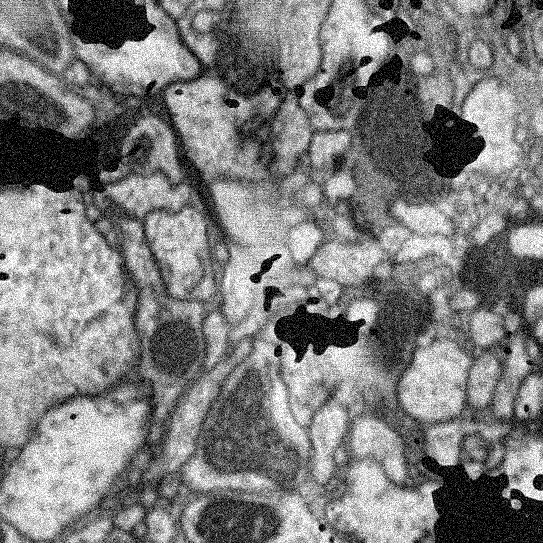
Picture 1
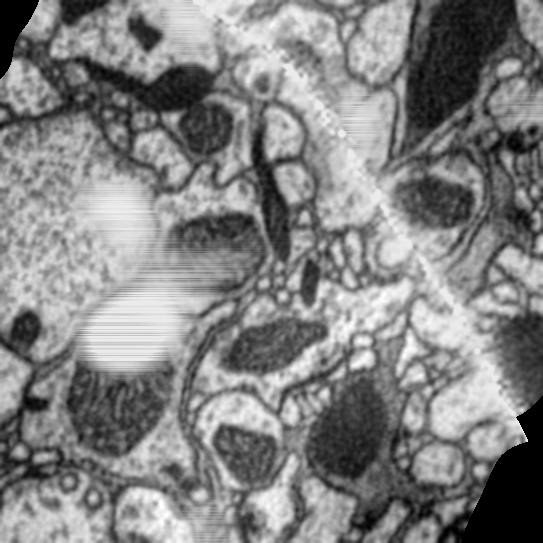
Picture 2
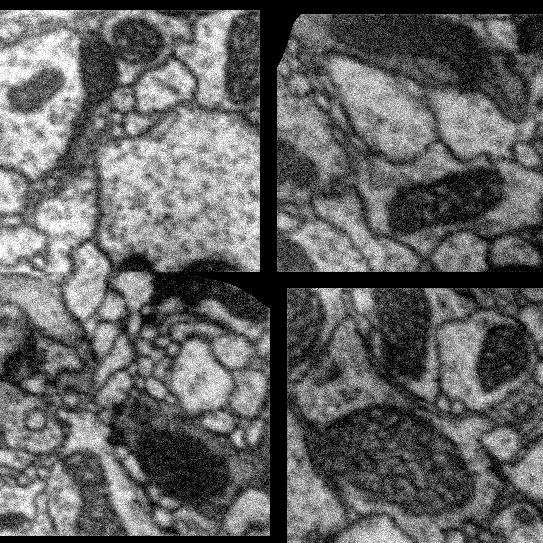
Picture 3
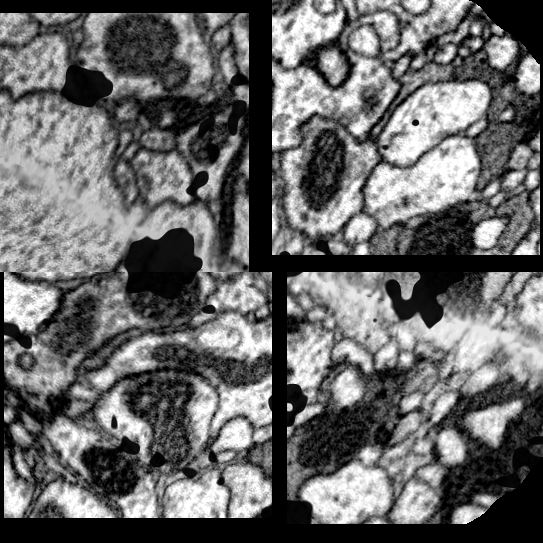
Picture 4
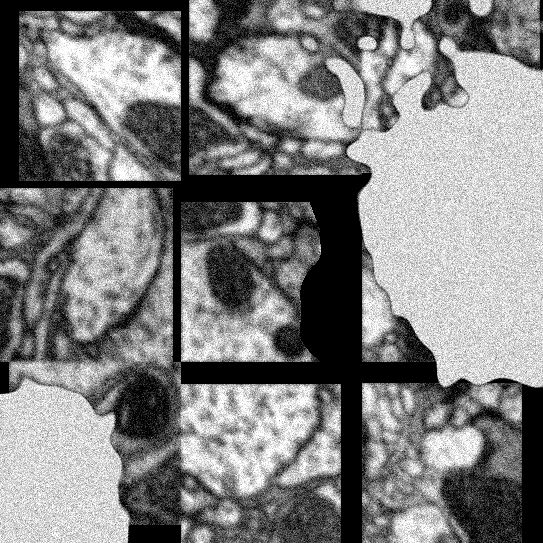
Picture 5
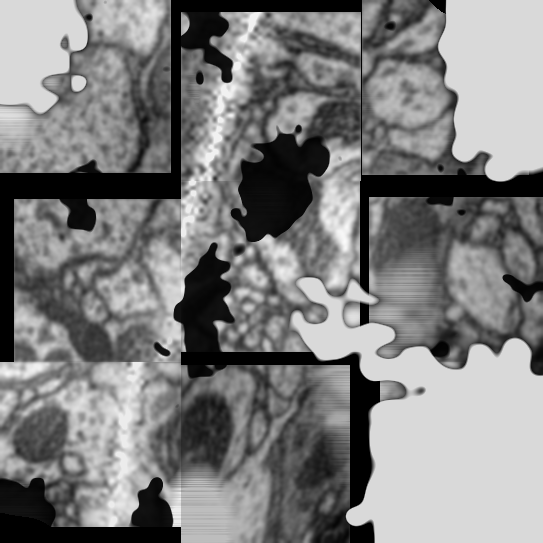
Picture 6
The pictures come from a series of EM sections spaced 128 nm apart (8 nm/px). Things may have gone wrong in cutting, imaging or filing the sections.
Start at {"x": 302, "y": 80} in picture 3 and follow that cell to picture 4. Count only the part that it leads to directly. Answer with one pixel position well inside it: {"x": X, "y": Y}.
{"x": 446, "y": 53}

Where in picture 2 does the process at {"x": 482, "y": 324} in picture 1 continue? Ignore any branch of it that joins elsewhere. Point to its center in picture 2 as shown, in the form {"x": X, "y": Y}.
{"x": 484, "y": 442}

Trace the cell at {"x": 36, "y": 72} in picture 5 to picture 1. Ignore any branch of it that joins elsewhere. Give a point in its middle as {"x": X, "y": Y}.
{"x": 314, "y": 196}

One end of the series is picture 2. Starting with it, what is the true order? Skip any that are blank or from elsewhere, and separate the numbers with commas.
2, 3, 6, 4, 1, 5

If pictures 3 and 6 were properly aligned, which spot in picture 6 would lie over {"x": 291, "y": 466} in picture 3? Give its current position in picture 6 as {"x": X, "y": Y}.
{"x": 109, "y": 103}

